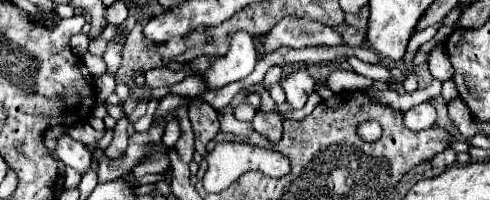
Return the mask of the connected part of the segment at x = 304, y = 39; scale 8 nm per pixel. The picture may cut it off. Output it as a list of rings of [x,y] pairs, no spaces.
[[[281,18],[277,26],[263,36],[265,52],[277,50],[279,46],[289,48],[305,48],[309,46],[336,46],[343,45],[342,37],[335,29],[309,18]]]

